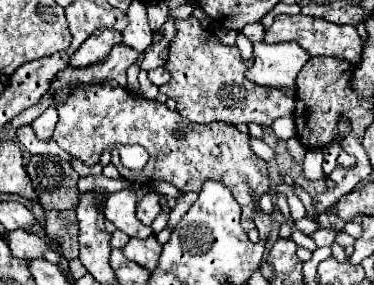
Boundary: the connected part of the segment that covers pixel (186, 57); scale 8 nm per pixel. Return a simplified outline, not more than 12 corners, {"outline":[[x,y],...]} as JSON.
{"outline":[[172,18],[159,88],[199,124],[261,124],[295,98],[245,78],[253,60]]}

